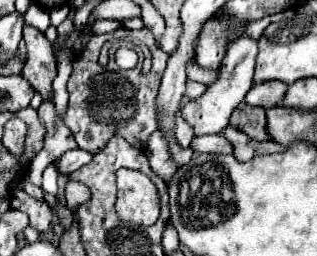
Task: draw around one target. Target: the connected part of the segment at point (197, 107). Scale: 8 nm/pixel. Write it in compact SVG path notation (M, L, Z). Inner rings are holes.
M242 37L238 41L234 41L222 61L222 67L220 67L220 79L216 83L212 83L206 93L198 99L192 99L188 101L184 107L182 107L182 117L188 125L192 125L194 129L194 135L206 135L206 133L222 133L226 127L228 127L228 121L230 121L230 115L232 111L238 107L240 101L244 101L244 95L246 91L250 91L252 87L252 75L254 75L254 59L256 59L256 53L258 53L258 45L254 39L248 39L248 37Z

